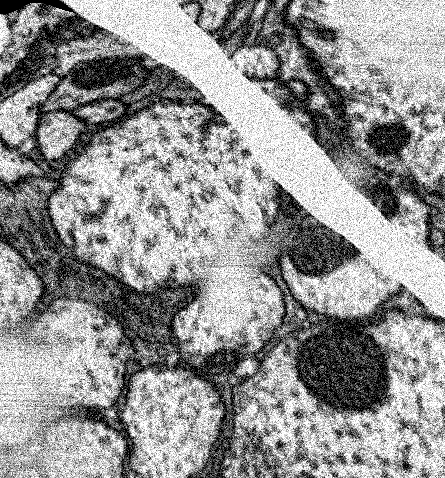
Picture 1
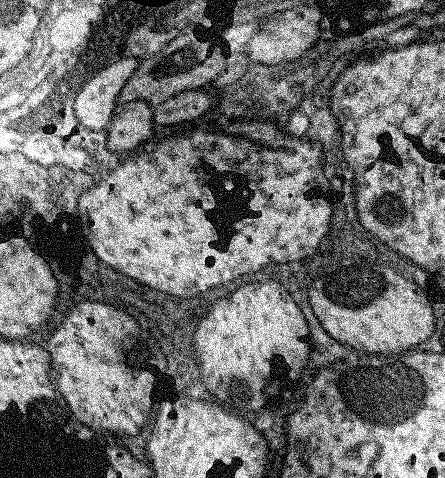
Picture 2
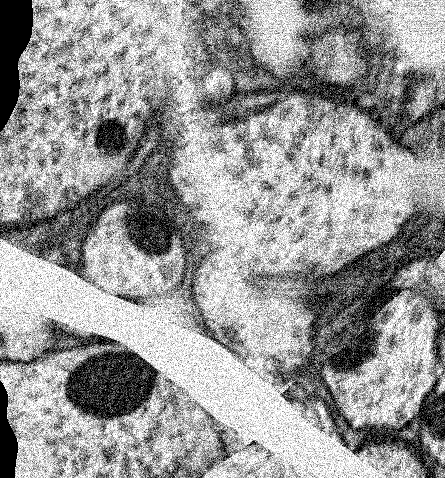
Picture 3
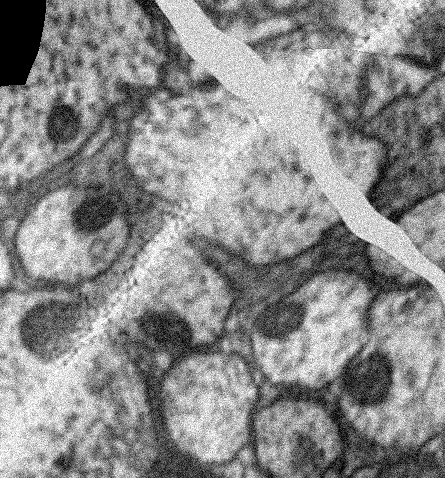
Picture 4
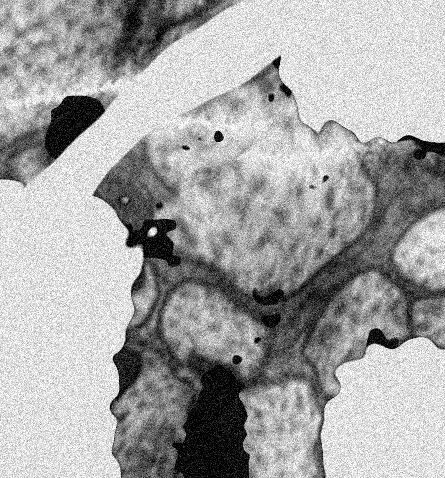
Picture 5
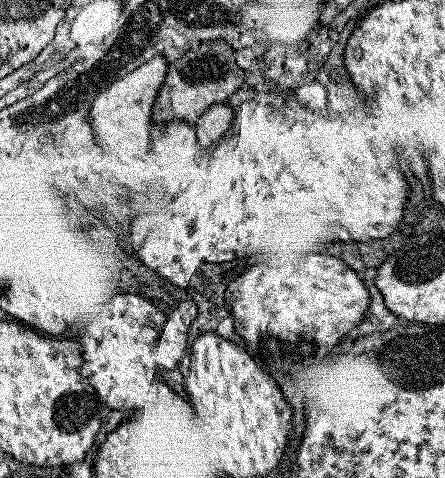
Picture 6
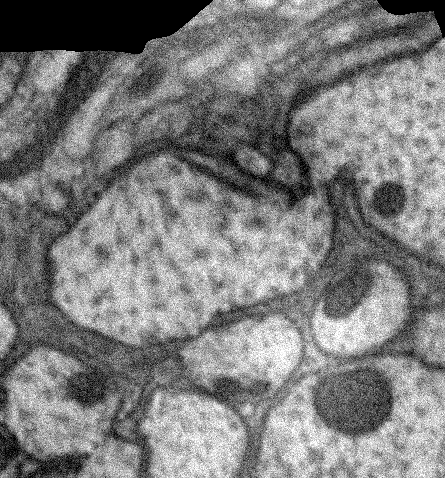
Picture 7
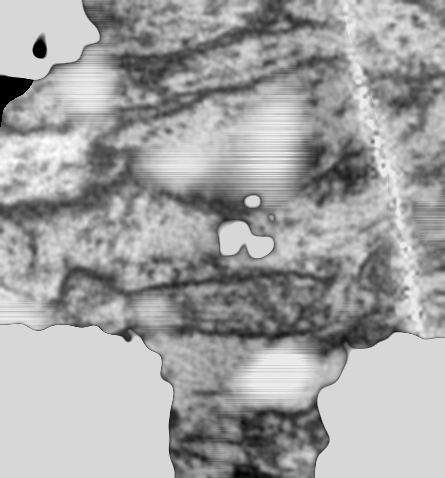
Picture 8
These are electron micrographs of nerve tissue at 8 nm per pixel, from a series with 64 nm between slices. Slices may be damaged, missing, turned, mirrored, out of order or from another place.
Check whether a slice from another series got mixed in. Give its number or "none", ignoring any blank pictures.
8

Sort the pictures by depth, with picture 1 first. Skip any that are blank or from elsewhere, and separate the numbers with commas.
1, 5, 6, 2, 7, 3, 4

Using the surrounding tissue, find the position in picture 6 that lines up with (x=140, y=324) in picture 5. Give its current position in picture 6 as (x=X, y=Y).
(x=396, y=312)

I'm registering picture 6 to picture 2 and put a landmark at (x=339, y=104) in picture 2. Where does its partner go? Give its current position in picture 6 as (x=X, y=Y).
(x=352, y=70)

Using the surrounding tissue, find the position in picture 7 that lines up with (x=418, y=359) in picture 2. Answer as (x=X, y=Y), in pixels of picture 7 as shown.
(x=390, y=361)

